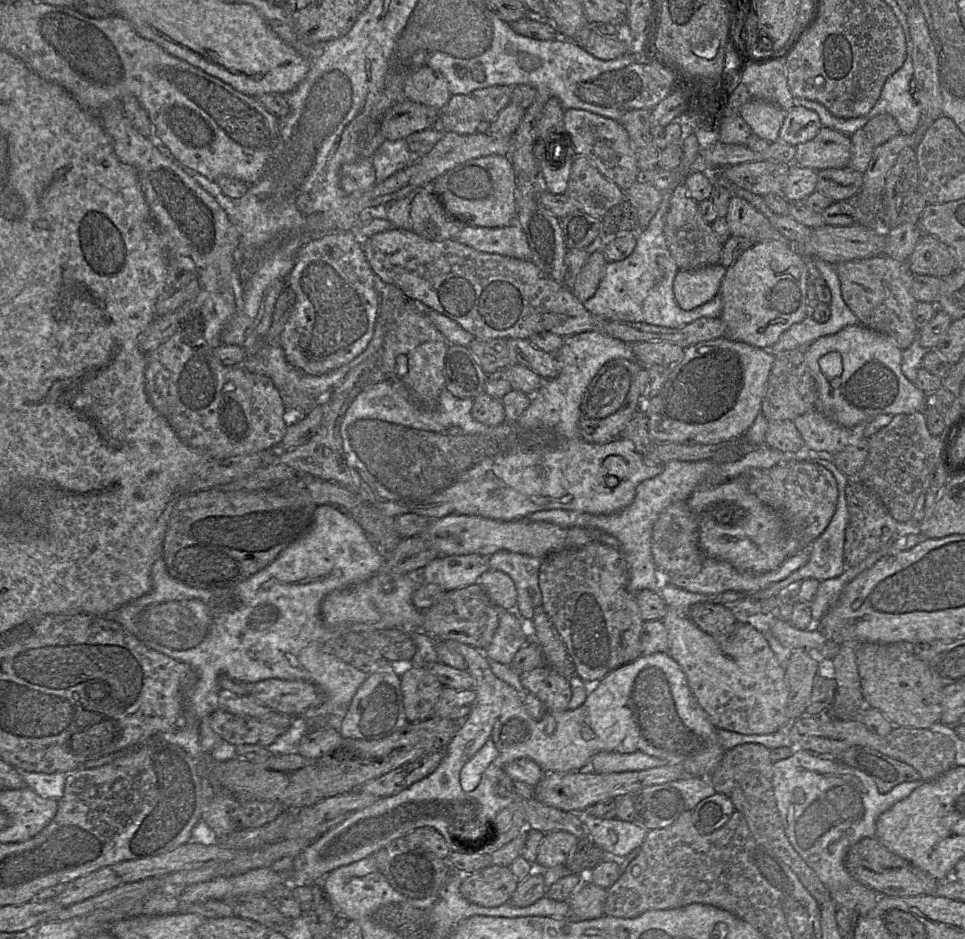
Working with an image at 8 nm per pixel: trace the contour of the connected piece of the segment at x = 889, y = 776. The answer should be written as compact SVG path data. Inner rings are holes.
M864 745L851 746L832 758L870 776L882 794L903 782L921 780L912 766Z

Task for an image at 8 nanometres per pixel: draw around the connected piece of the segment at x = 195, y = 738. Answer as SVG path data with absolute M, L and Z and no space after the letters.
M319 505L316 507L316 510L314 513L313 528L308 535L306 535L305 537L303 537L303 538L295 541L291 545L289 545L268 566L266 566L259 572L255 573L254 575L250 576L249 578L247 578L239 583L233 584L233 585L223 586L223 587L210 587L210 588L190 587L190 586L184 584L183 582L173 578L168 573L168 571L166 569L165 563L162 559L162 554L160 557L158 557L158 555L157 555L155 561L153 562L152 568L151 568L151 580L152 580L151 590L144 596L118 608L117 610L115 610L103 617L108 617L110 620L113 620L113 621L119 623L120 625L122 625L125 629L127 629L129 632L131 632L133 635L135 635L147 647L149 647L157 652L160 652L162 654L165 654L173 659L178 660L178 661L188 663L196 671L197 681L185 694L185 698L184 698L184 702L183 702L181 726L175 730L154 735L147 740L144 740L144 741L139 742L135 745L126 747L126 748L124 748L120 751L117 751L115 753L100 757L98 759L87 761L84 764L82 764L81 767L78 769L94 769L94 768L104 766L106 764L109 764L109 763L115 761L118 758L131 755L131 754L137 752L142 746L145 746L146 744L152 743L154 741L166 742L169 744L174 744L176 746L179 746L179 747L183 748L194 759L198 759L204 755L210 755L214 760L216 760L218 762L225 762L225 761L228 761L231 759L237 759L239 756L236 752L236 747L233 744L230 744L230 743L224 741L210 727L210 718L211 718L212 714L218 709L218 695L220 692L220 688L217 683L217 678L218 678L218 676L220 676L222 674L226 674L236 681L247 682L247 683L256 683L256 682L267 680L267 679L281 679L281 680L288 680L288 681L304 680L307 682L311 682L311 683L317 685L325 693L325 700L320 706L311 710L309 713L307 713L307 715L304 715L303 717L305 717L306 719L310 719L311 717L336 718L337 719L337 729L338 729L338 720L347 711L356 691L363 684L363 682L365 681L365 677L367 678L368 674L355 668L350 663L346 663L346 662L340 660L339 658L337 658L334 655L327 654L327 653L323 652L322 646L328 640L335 639L335 638L342 638L345 633L350 632L350 631L362 634L367 631L389 629L389 628L395 628L395 627L383 626L379 623L354 623L354 624L346 624L346 625L343 625L340 627L327 627L324 625L323 621L321 620L321 616L320 616L321 602L327 594L329 594L330 592L332 592L334 590L345 589L345 588L357 585L361 582L368 580L370 577L372 577L373 575L375 575L376 573L379 572L379 570L381 569L384 562L385 562L385 556L383 554L381 554L379 552L379 550L376 548L376 546L370 541L370 539L367 537L366 533L361 528L361 526L358 524L358 522L356 522L351 517L347 516L346 514L342 513L341 511L339 511L338 509L336 509L330 505Z

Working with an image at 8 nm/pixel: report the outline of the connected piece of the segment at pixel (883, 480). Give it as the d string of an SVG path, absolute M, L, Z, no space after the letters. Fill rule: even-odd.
M920 410L913 413L896 414L888 425L884 426L883 428L881 428L879 431L877 431L876 433L874 433L872 436L868 438L868 443L869 443L869 453L865 461L865 464L860 470L860 472L857 474L856 478L850 478L850 479L856 479L860 481L864 485L866 485L868 488L873 490L875 493L877 493L881 498L883 504L886 506L886 508L890 512L891 516L896 521L898 521L902 526L910 526L913 510L915 508L918 497L922 492L925 482L929 474L935 469L935 467L940 462L940 456L943 452L943 439L940 436L935 436L930 433L927 427L926 413L924 410Z

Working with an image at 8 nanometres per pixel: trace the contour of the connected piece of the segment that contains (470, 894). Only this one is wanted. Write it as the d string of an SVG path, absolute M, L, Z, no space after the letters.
M490 865L478 872L464 875L460 894L476 905L497 907L509 902L518 882L508 867Z

